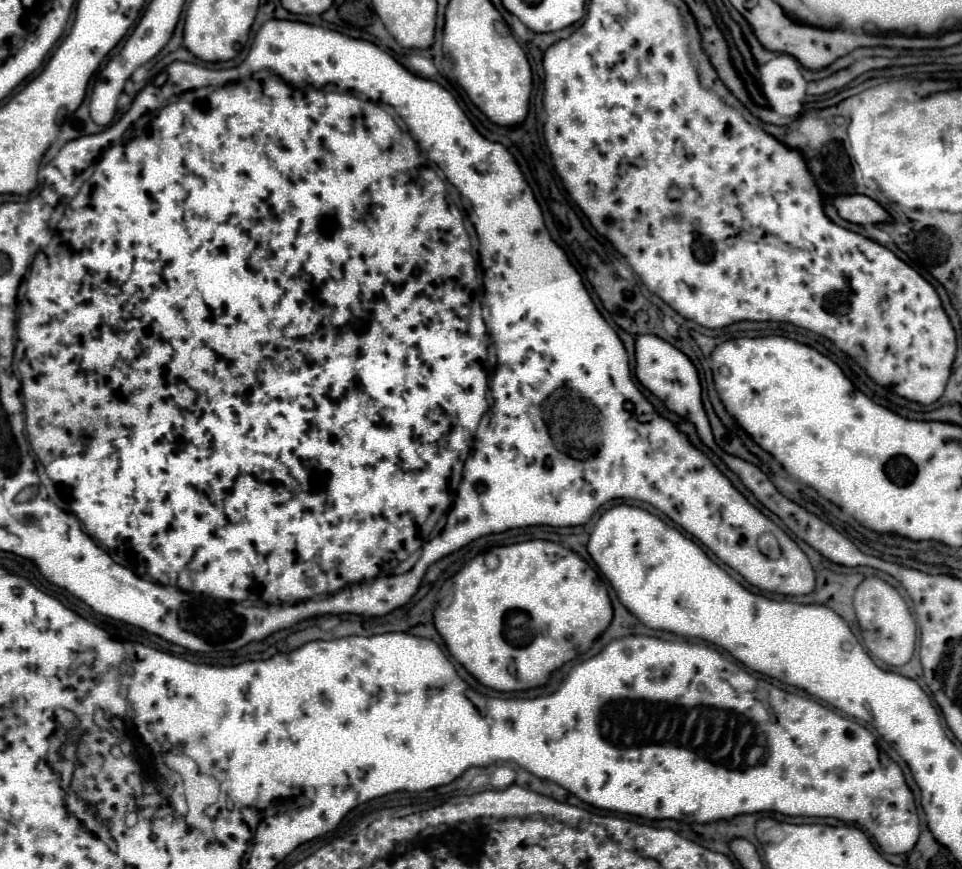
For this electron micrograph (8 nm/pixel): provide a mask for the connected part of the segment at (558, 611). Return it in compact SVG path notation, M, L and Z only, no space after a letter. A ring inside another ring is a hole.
M526 541L526 543L516 543L516 545L496 546L486 551L478 557L474 557L470 563L466 563L452 579L448 579L438 595L438 607L433 613L434 625L436 631L442 638L444 645L449 651L449 659L456 668L456 663L462 665L468 673L472 673L482 685L492 687L496 691L524 691L524 689L534 689L540 685L546 685L550 675L560 669L564 663L576 659L580 653L588 651L592 647L592 643L608 629L610 621L612 621L612 603L608 597L608 591L604 587L604 583L600 581L598 573L584 561L580 559L574 551L562 547L560 543L552 543L552 541Z

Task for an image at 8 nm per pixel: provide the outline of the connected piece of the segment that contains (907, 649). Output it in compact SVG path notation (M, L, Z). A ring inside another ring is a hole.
M874 575L866 577L854 593L854 611L862 629L862 639L874 657L884 661L886 665L896 667L910 661L916 645L916 623L908 611L906 601L890 583Z

